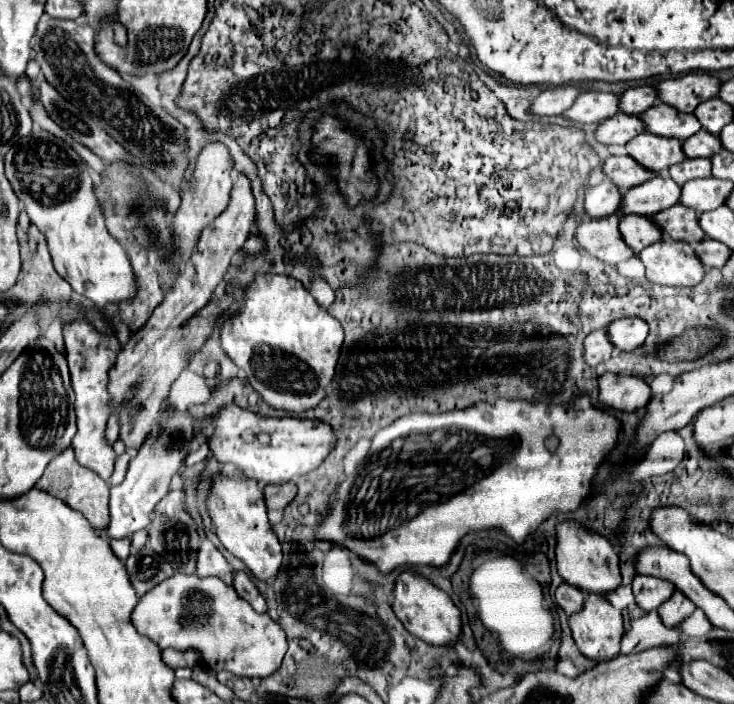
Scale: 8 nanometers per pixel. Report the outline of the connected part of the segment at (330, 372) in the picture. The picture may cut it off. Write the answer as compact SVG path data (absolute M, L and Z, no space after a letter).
M285 274L257 276L257 280L245 292L245 306L221 326L221 346L229 354L229 358L243 370L249 384L273 408L295 414L313 410L327 396L327 386L335 376L343 338L345 334L339 320L335 320L325 308L321 308L299 280Z

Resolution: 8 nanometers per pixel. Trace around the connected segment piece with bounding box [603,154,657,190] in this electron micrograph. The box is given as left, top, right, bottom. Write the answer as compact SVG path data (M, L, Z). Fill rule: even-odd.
M609 156L603 164L603 172L619 186L619 190L629 190L633 186L639 186L653 176L655 172L639 166L631 156Z

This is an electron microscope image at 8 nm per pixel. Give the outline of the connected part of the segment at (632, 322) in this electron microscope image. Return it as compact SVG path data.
M625 316L625 318L613 320L609 324L607 332L609 332L611 342L619 350L635 350L645 342L645 338L649 334L649 324L643 318Z

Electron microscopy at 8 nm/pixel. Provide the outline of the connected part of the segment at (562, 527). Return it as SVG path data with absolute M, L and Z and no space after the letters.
M559 524L557 526L557 570L559 576L579 588L581 592L587 594L597 594L607 598L609 592L615 592L621 586L621 568L619 568L619 554L613 548L613 544L595 534L581 530L579 526L569 526L569 524Z

